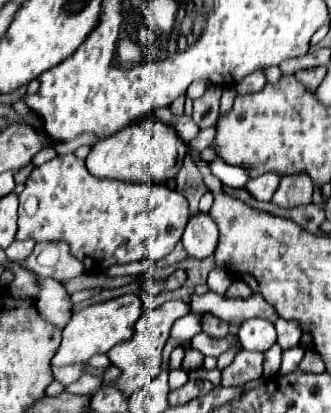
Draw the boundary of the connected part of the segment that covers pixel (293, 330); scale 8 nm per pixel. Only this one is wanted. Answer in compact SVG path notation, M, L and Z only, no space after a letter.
M278 318L274 322L274 328L278 332L278 344L282 346L282 350L298 346L302 330L300 330L300 326L296 326L296 322L284 322L282 318Z

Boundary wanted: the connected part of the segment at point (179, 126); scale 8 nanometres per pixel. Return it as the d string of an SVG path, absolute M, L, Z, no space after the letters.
M160 108L154 112L160 120L164 120L168 126L172 126L176 130L176 134L180 134L180 138L184 138L186 142L190 142L196 134L198 134L198 126L192 122L190 116L182 114L182 116L176 116L170 112L170 108Z

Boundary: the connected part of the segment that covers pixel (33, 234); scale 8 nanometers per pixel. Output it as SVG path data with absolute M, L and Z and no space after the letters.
M66 154L66 156L56 156L54 160L38 166L32 170L32 174L26 180L26 188L24 192L18 196L18 232L16 232L16 240L36 240L36 242L52 242L52 240L62 240L66 244L70 244L72 256L78 258L88 274L98 274L104 272L108 266L114 264L130 264L130 262L140 262L140 260L160 260L166 254L170 254L176 246L176 242L182 238L184 226L188 222L188 200L184 198L184 194L180 194L178 190L170 190L166 184L154 184L154 182L142 182L142 184L132 184L132 182L120 182L120 180L102 180L102 178L94 178L86 166L84 160L78 160L74 154Z

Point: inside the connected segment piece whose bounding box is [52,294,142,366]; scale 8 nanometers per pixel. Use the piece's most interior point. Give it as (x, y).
(94, 330)

